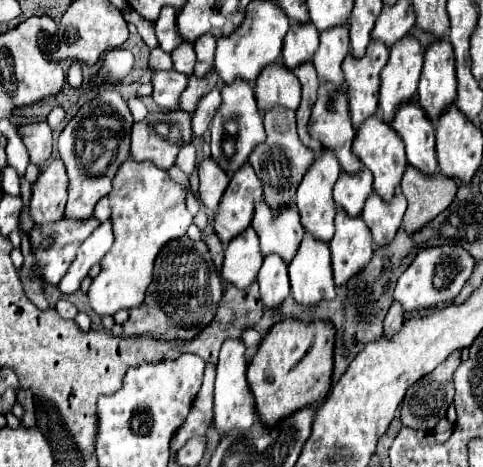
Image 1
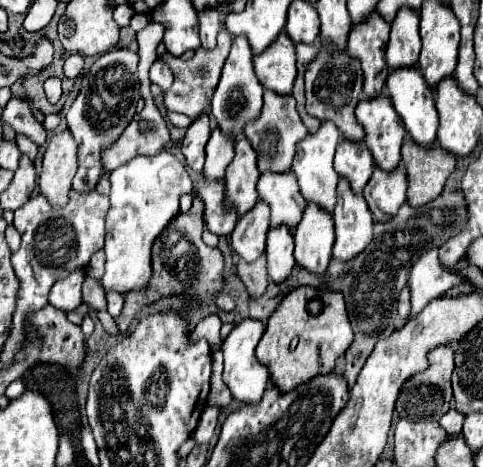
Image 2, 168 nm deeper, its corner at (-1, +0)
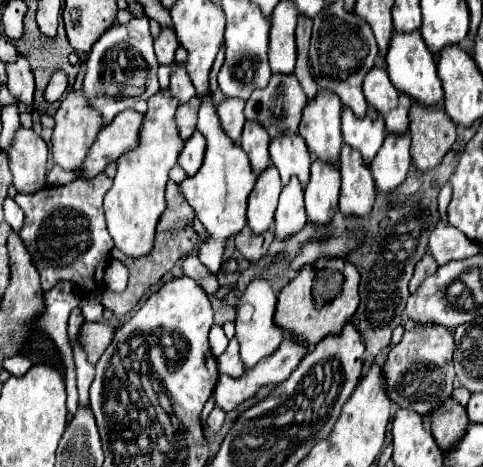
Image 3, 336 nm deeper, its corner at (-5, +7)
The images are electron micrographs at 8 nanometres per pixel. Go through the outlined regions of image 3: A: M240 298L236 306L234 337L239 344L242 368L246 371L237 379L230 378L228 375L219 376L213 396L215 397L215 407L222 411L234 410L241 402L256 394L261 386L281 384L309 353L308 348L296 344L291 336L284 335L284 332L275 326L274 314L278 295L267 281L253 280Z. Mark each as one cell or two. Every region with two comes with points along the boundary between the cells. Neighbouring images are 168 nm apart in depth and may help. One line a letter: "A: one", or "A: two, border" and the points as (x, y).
A: two, border (284, 335), (279, 346), (272, 354), (246, 371)

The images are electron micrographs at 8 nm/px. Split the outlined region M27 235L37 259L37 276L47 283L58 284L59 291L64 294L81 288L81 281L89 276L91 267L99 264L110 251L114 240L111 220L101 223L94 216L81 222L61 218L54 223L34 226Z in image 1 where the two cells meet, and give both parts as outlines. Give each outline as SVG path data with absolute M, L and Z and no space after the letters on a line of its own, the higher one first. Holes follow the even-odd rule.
M93 216L91 219L81 222L61 218L54 223L34 226L27 235L32 246L31 250L35 255L35 259L37 259L37 276L47 283L58 284L64 278L64 275L68 273L68 269L72 266L82 243L90 237L99 225L101 225L101 222Z
M111 220L102 222L82 243L80 249L69 267L68 273L58 282L59 291L70 294L81 288L81 281L89 276L94 264L99 264L104 255L110 251L114 240Z

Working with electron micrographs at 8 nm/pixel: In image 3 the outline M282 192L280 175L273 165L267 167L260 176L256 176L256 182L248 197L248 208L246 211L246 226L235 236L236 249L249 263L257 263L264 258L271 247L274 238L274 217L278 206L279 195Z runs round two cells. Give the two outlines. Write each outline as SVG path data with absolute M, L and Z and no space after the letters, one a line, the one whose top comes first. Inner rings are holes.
M273 165L267 167L256 182L248 197L246 225L254 236L260 236L273 228L279 195L282 192L280 175Z
M246 225L241 232L235 236L236 249L241 252L241 256L246 258L249 263L257 263L264 258L265 254L271 247L274 238L274 229L270 229L260 236L254 236L250 228Z

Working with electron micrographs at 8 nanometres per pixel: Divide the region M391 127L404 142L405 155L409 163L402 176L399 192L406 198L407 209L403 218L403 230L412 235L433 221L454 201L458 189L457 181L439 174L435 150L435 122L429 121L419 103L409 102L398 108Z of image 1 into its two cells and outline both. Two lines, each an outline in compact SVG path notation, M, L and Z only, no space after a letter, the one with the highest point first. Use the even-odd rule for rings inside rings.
M409 102L398 108L391 127L404 142L410 166L424 175L439 170L435 150L435 122L429 121L419 103Z
M409 164L398 190L407 201L403 218L406 235L417 233L446 210L454 201L457 189L457 181L438 171L434 175L424 175Z

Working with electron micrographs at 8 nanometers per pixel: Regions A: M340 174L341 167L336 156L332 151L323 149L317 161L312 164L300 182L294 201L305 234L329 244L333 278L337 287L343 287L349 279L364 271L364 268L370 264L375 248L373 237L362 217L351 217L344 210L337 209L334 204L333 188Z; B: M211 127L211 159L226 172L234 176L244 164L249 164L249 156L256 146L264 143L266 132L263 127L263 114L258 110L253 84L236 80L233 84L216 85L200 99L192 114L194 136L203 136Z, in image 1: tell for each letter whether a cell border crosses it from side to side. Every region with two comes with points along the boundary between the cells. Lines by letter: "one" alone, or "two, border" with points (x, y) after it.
A: two, border (337, 209), (334, 216), (334, 231), (329, 244)
B: two, border (221, 85), (219, 91), (220, 104), (213, 115), (210, 126)

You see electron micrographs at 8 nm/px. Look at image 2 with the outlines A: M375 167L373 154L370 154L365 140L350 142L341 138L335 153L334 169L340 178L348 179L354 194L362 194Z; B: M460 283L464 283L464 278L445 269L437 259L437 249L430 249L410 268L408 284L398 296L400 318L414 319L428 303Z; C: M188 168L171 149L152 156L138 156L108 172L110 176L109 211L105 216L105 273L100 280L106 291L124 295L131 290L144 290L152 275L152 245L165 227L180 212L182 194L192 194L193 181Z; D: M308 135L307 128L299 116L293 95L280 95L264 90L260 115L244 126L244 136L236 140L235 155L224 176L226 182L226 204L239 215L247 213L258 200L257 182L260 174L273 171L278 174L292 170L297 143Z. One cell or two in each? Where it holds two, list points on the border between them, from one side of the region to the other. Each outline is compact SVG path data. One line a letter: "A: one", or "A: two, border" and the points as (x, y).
A: one
B: two, border (408, 284), (409, 312), (405, 318)
C: one
D: two, border (244, 135), (256, 154), (257, 169), (260, 173)

